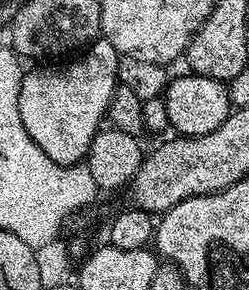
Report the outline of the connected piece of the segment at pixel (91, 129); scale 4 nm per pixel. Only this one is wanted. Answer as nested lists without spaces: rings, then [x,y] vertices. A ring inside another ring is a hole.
[[[105,39],[91,42],[80,61],[59,65],[56,69],[24,72],[19,96],[19,114],[25,131],[58,165],[78,165],[84,160],[91,140],[104,124],[109,99],[119,76],[120,54]]]

